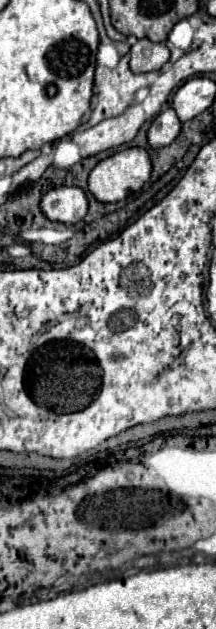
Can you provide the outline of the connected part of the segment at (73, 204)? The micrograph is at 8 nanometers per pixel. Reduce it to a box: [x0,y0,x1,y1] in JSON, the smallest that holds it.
[40,186,88,226]

